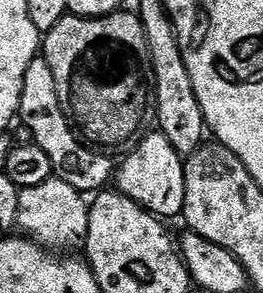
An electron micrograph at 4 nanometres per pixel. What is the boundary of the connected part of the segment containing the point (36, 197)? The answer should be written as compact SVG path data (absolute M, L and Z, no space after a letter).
M52 176L44 183L36 183L36 187L18 190L18 194L20 211L17 228L23 229L21 232L27 238L51 251L81 250L85 246L90 207L87 198L80 191L76 191L76 187L64 183L64 179Z

